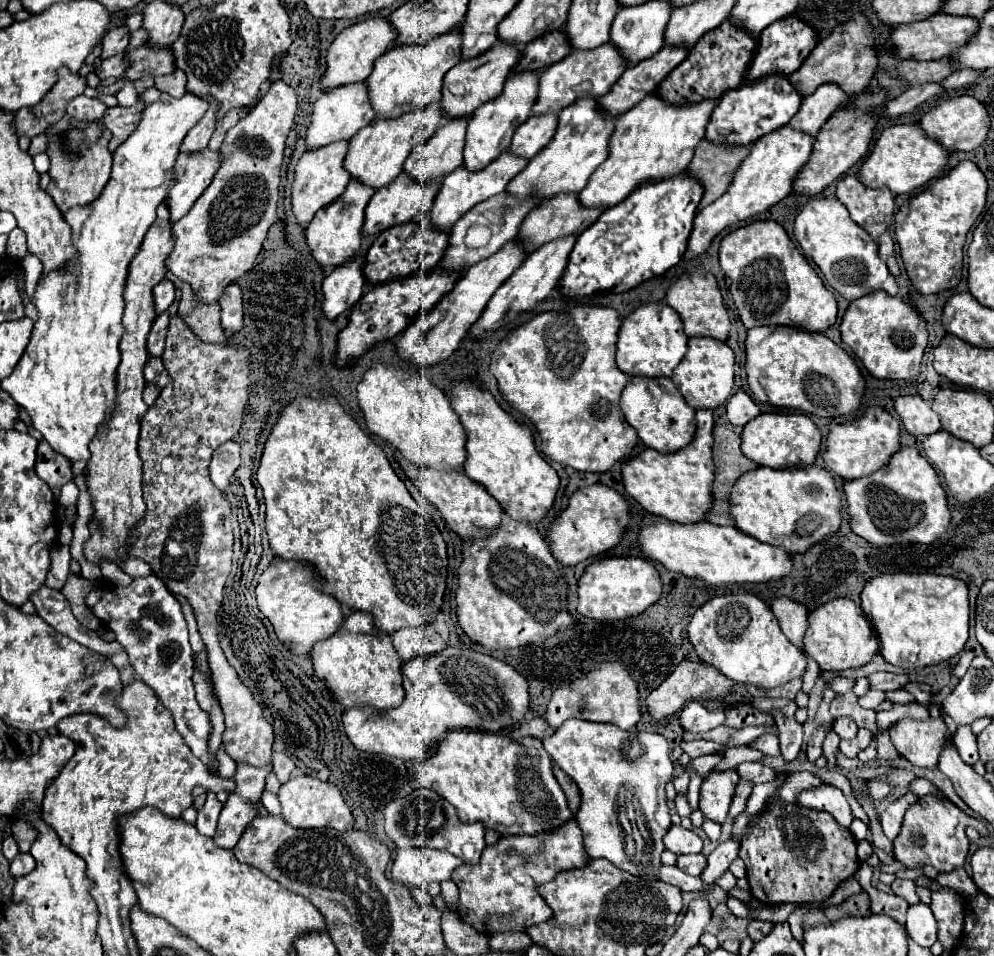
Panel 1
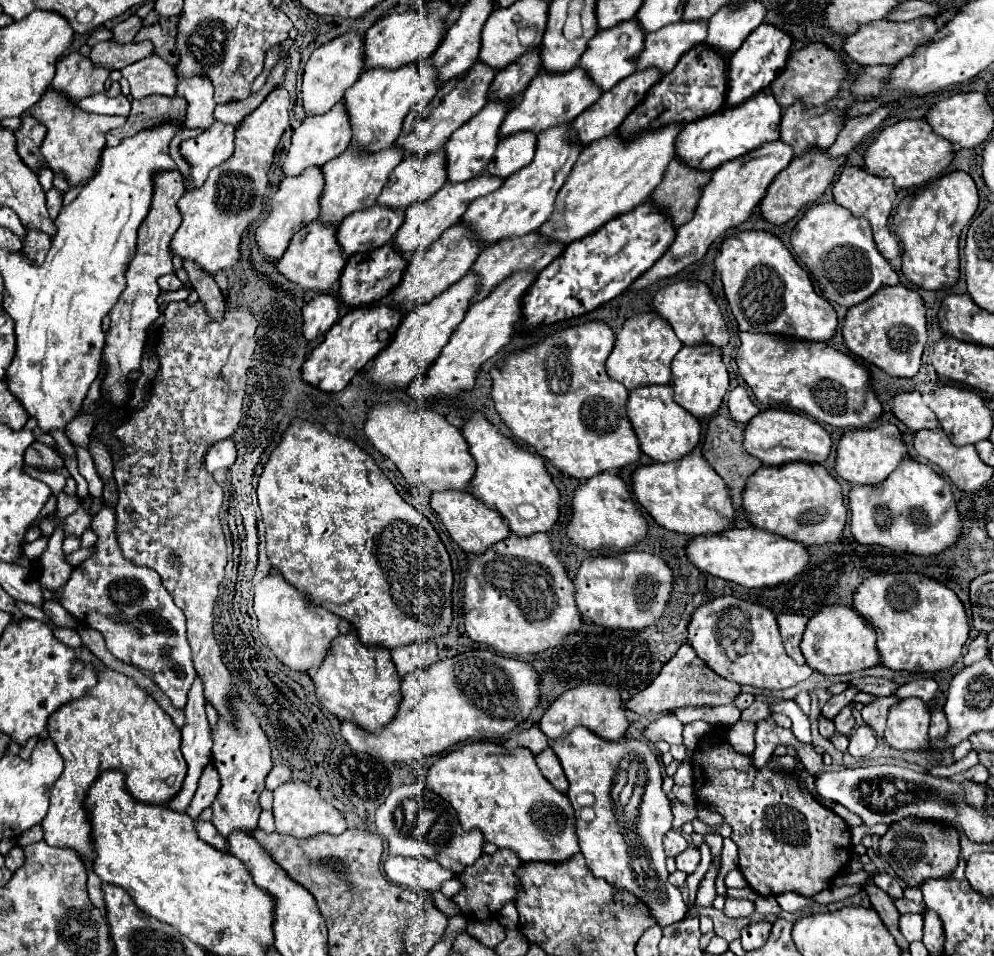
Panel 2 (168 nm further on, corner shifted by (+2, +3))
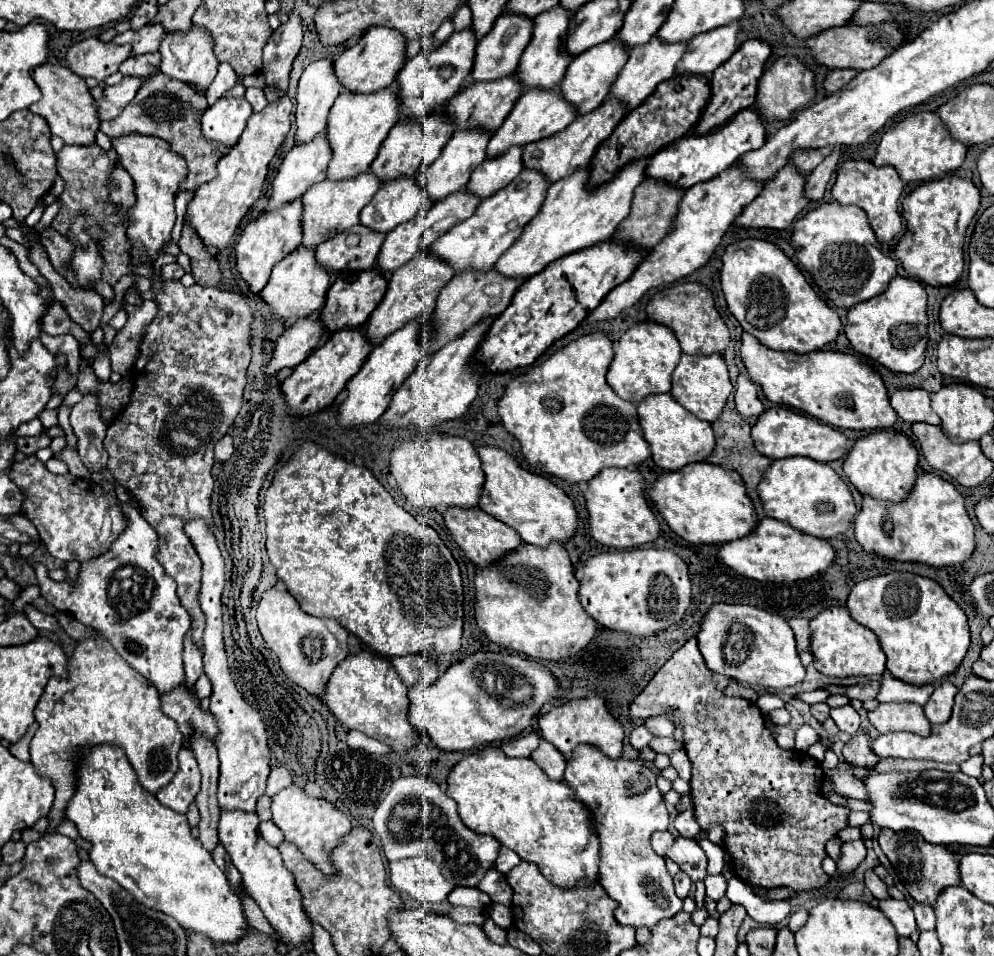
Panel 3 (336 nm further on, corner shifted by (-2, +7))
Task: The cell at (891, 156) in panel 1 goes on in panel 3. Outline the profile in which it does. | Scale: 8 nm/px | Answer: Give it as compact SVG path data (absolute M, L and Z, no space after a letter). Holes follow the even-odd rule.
M920 112L914 116L904 118L902 122L894 124L890 130L884 132L874 164L876 166L892 166L900 174L904 182L924 182L932 178L940 178L956 168L962 166L966 158L966 146L958 140L954 140L946 128L942 126L942 120L938 118L936 112Z

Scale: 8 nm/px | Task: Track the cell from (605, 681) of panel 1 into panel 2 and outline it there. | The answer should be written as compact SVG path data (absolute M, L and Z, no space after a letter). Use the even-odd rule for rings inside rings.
M584 684L578 686L574 690L564 692L540 718L538 722L540 730L546 734L546 738L550 742L564 738L572 728L576 726L584 726L590 732L594 732L596 736L616 742L624 736L626 728L628 728L628 720L624 710L620 708L620 692L614 686L606 686L606 684Z

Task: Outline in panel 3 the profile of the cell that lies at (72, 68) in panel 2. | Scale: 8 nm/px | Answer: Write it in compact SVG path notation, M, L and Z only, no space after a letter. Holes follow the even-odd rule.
M86 38L70 46L66 66L82 78L96 78L104 82L110 74L118 72L118 66L130 56L130 46L116 46L100 42L98 38Z

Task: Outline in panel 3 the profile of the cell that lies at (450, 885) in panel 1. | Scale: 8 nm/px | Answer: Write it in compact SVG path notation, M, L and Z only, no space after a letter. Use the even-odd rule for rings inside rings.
M488 870L484 880L476 888L486 892L492 898L492 902L500 902L504 906L512 906L512 888L506 882L506 876L500 874L498 870Z

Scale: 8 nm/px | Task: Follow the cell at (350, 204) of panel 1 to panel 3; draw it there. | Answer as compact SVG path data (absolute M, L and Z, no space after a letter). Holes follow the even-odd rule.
M298 246L284 260L280 260L280 264L274 266L272 276L270 276L268 284L264 286L264 290L260 292L260 296L274 308L276 316L280 316L284 320L302 318L302 316L310 316L310 314L318 312L324 306L330 284L332 284L332 274L318 264L314 248Z

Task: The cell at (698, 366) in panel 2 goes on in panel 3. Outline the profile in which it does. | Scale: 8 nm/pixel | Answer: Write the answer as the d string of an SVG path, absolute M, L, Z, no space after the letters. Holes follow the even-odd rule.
M682 354L674 374L672 374L672 390L670 394L686 408L690 410L692 414L696 414L700 420L706 420L706 422L714 422L728 396L732 394L732 382L728 378L728 366L726 366L726 360L722 354Z

